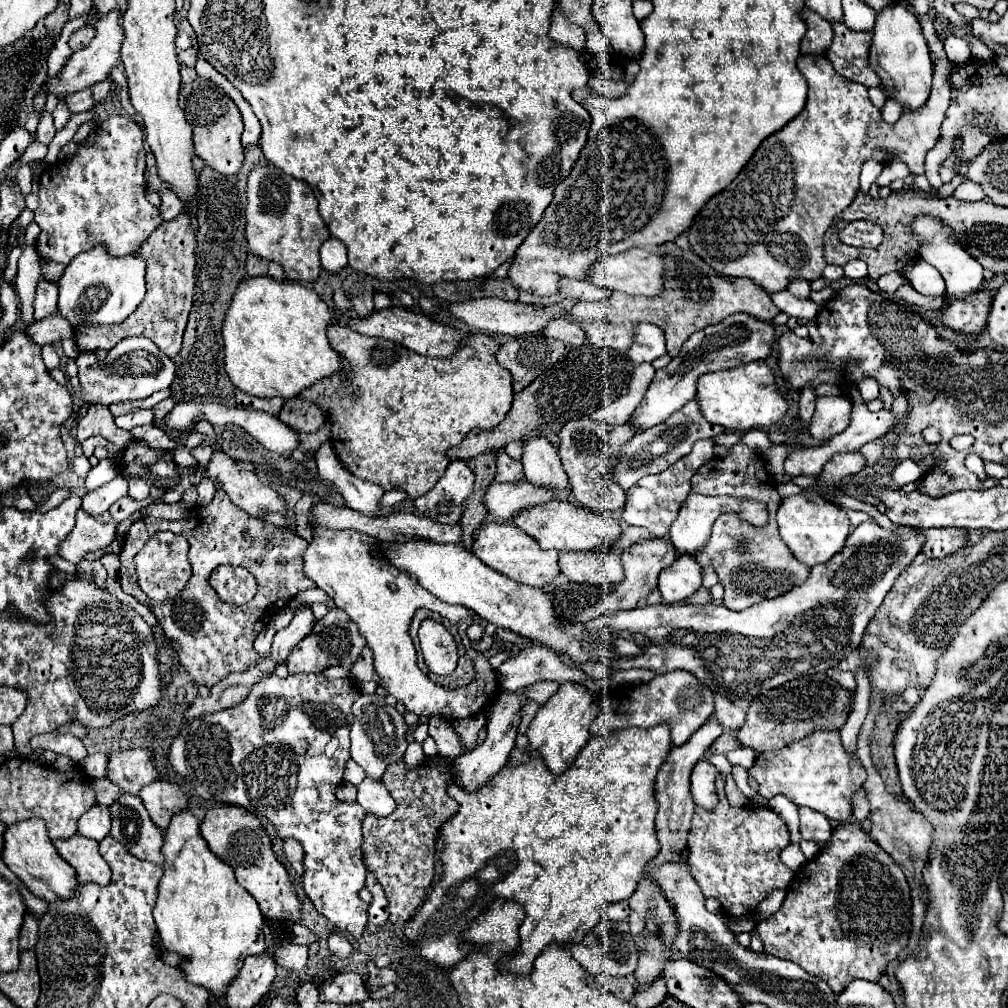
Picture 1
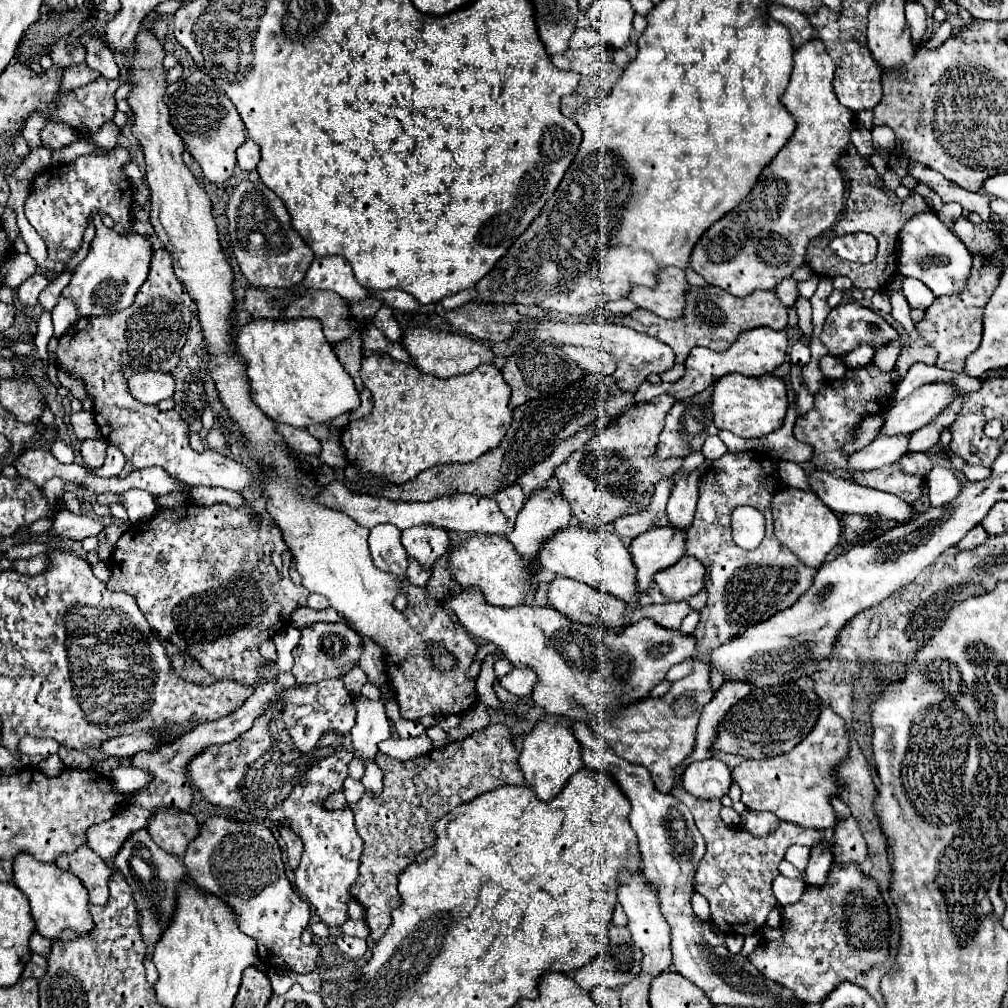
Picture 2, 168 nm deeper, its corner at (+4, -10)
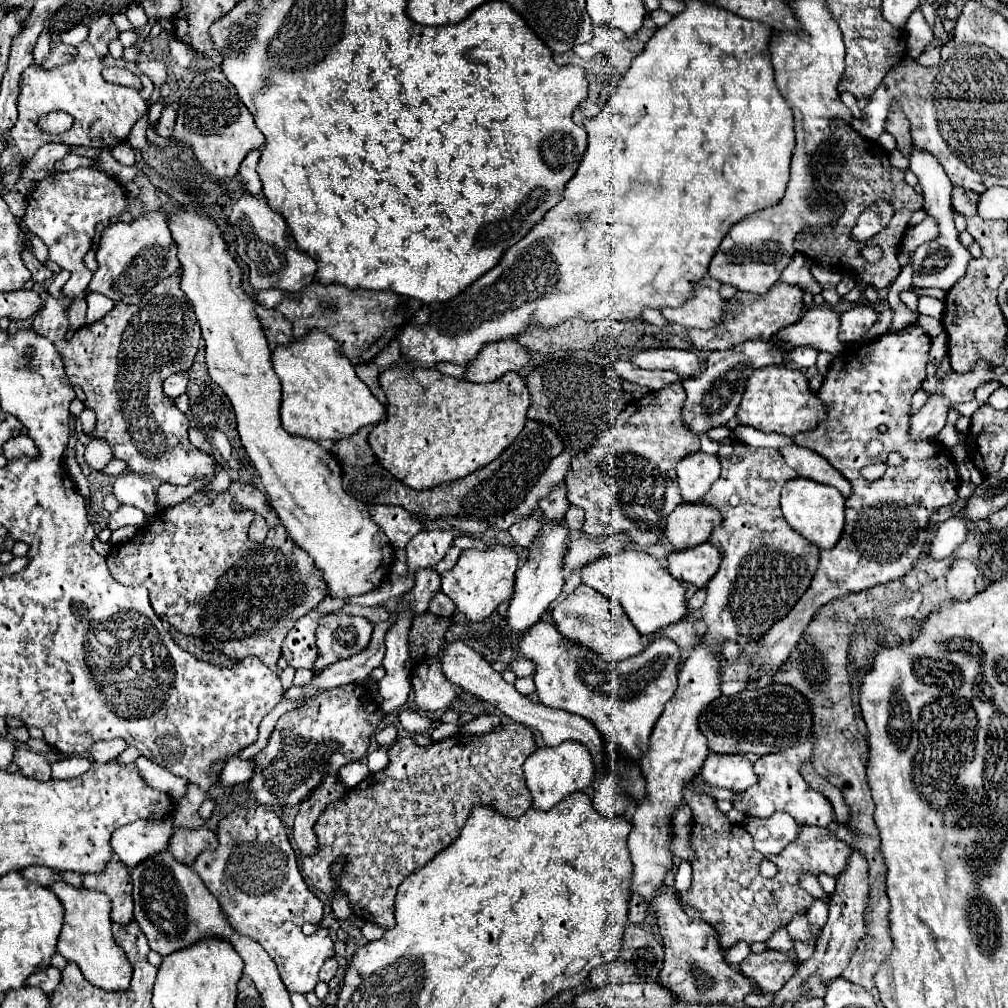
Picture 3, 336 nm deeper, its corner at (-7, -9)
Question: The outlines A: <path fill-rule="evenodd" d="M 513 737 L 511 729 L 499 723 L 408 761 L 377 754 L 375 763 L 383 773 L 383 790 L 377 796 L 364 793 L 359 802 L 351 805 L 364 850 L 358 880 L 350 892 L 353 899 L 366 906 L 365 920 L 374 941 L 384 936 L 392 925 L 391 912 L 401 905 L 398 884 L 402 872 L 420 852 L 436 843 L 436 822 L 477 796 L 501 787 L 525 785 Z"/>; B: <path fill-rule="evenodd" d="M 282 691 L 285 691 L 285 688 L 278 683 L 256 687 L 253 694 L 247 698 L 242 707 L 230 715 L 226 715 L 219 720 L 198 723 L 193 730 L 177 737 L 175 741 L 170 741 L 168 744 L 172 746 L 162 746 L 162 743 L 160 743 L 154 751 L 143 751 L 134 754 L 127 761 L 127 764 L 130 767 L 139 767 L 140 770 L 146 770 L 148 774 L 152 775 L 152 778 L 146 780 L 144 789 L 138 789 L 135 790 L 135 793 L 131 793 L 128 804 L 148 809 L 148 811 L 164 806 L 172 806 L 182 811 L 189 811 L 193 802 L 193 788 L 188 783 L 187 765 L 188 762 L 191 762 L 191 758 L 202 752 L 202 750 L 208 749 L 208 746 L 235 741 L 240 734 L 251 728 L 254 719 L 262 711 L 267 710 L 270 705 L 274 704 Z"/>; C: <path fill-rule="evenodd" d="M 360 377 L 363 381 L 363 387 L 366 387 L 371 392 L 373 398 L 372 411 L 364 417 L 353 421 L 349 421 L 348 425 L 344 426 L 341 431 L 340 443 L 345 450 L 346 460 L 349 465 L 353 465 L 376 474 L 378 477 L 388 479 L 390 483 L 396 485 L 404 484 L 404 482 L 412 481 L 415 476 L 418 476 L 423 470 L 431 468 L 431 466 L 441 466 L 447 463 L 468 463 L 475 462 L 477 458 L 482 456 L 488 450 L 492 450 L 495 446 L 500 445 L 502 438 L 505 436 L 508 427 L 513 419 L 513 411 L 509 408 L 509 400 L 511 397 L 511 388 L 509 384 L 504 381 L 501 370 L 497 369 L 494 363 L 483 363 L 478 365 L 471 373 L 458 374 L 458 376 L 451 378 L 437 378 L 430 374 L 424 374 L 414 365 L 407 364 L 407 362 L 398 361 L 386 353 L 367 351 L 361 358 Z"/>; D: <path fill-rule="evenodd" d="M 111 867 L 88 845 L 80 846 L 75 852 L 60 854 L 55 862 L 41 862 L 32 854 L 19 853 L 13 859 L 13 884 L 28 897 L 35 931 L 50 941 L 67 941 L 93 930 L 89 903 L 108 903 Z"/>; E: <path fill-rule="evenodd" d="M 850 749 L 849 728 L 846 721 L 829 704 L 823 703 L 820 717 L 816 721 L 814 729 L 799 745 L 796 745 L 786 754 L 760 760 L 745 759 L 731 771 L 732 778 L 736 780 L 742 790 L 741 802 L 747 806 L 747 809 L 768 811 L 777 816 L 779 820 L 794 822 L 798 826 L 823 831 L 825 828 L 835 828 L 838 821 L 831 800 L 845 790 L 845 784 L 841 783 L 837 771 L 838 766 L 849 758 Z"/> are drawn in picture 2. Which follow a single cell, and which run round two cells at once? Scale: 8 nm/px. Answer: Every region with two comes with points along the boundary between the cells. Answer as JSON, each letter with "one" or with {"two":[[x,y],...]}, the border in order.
{"A":"one","B":"one","C":"one","D":{"two":[[54,863],[72,873],[79,880],[87,892],[89,902]]},"E":"one"}

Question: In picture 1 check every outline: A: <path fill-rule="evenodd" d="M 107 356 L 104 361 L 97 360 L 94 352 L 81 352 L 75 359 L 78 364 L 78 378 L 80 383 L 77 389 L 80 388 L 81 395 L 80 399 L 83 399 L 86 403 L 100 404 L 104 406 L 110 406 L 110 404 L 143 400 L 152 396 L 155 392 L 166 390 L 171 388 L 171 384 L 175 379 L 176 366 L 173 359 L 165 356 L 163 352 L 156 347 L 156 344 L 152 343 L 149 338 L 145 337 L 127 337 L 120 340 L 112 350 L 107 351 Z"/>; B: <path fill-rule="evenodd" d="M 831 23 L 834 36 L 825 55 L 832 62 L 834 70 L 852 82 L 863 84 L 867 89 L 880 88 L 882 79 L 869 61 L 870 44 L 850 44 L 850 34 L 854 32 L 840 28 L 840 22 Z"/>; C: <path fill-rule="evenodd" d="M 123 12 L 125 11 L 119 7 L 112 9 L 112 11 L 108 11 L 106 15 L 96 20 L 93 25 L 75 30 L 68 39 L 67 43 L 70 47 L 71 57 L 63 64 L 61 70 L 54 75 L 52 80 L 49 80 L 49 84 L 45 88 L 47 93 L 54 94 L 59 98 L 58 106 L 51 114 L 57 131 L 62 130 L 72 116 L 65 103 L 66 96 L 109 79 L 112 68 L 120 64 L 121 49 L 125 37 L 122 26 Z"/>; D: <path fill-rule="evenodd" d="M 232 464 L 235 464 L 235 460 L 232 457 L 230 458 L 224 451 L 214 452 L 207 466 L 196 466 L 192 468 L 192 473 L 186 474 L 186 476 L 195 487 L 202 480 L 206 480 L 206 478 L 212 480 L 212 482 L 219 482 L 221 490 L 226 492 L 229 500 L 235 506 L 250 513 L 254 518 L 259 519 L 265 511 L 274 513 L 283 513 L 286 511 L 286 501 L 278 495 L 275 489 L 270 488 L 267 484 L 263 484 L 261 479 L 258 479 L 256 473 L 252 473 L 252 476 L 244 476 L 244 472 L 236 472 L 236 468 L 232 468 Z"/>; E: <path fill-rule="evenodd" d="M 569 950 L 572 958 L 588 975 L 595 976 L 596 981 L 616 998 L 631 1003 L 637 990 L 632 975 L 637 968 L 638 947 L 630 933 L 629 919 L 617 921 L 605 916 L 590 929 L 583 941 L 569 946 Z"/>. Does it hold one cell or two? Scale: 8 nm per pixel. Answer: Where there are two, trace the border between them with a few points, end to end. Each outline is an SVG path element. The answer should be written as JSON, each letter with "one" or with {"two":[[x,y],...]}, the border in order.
{"A":"one","B":"one","C":{"two":[[93,24],[95,33],[90,41],[81,49],[71,53]]},"D":"one","E":{"two":[[595,976],[600,973],[613,976],[631,976]]}}

